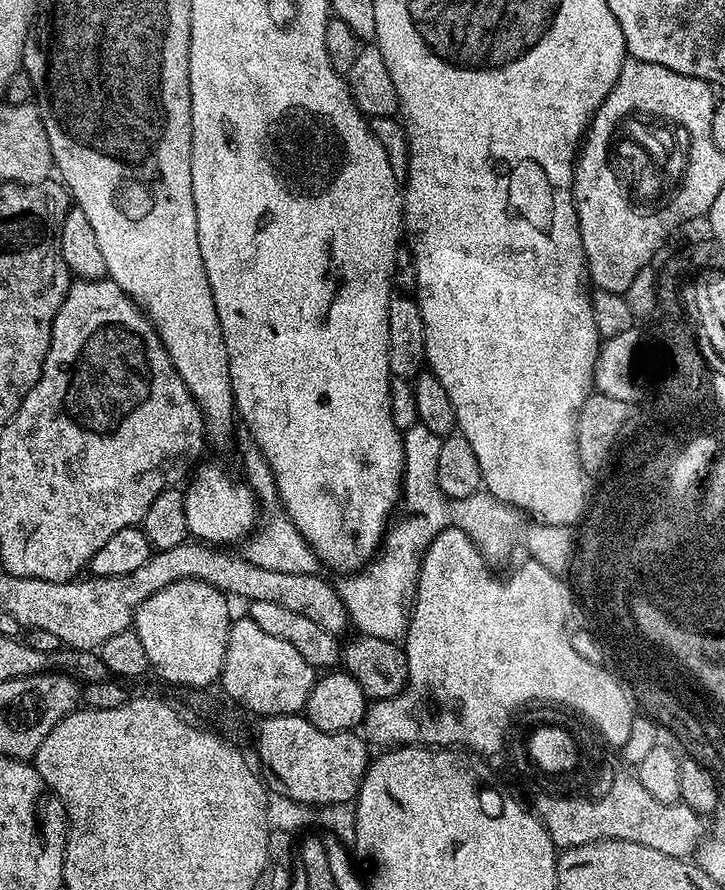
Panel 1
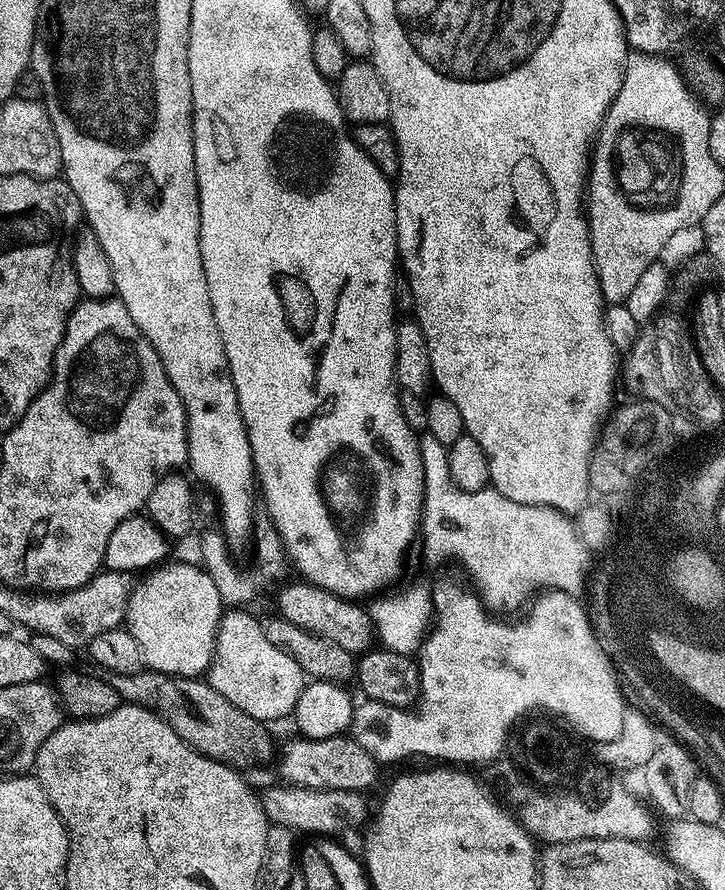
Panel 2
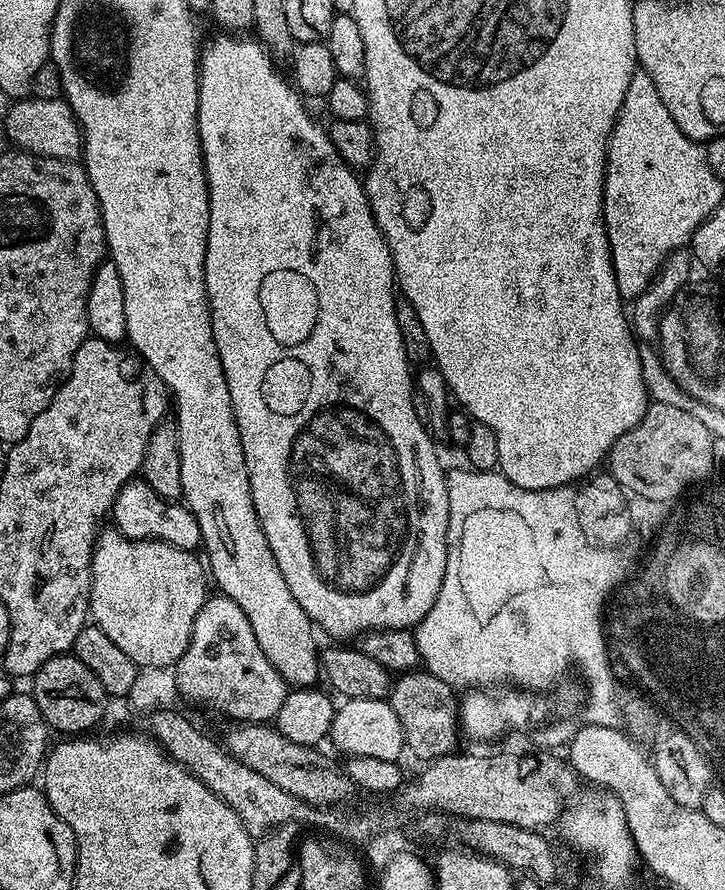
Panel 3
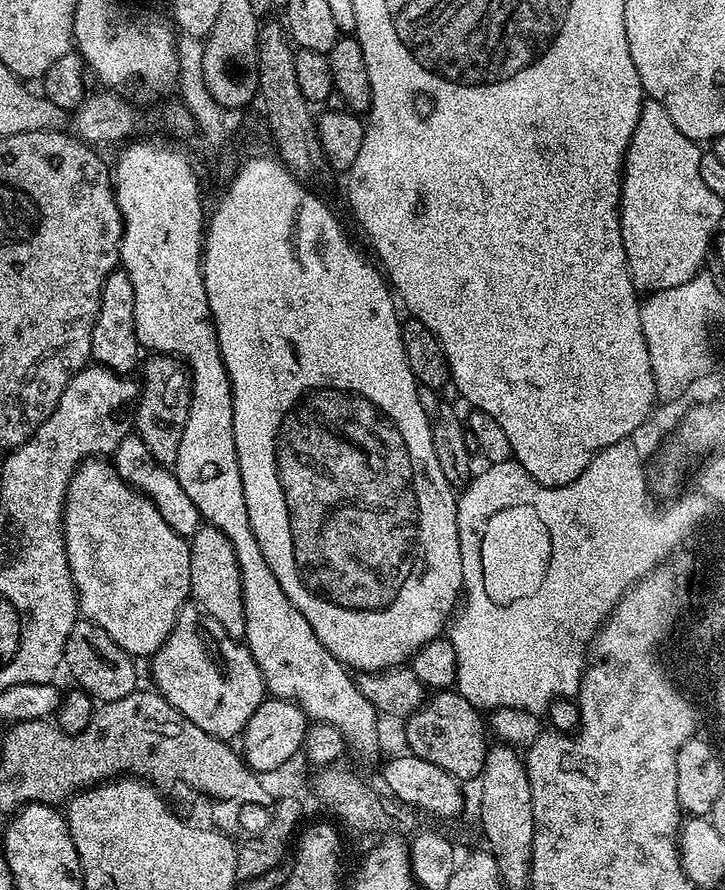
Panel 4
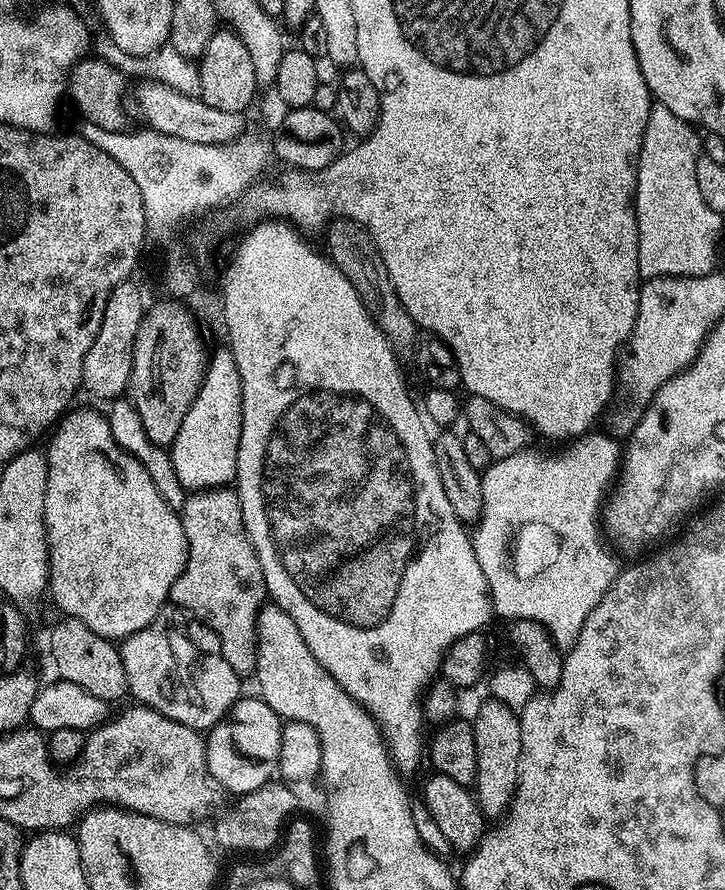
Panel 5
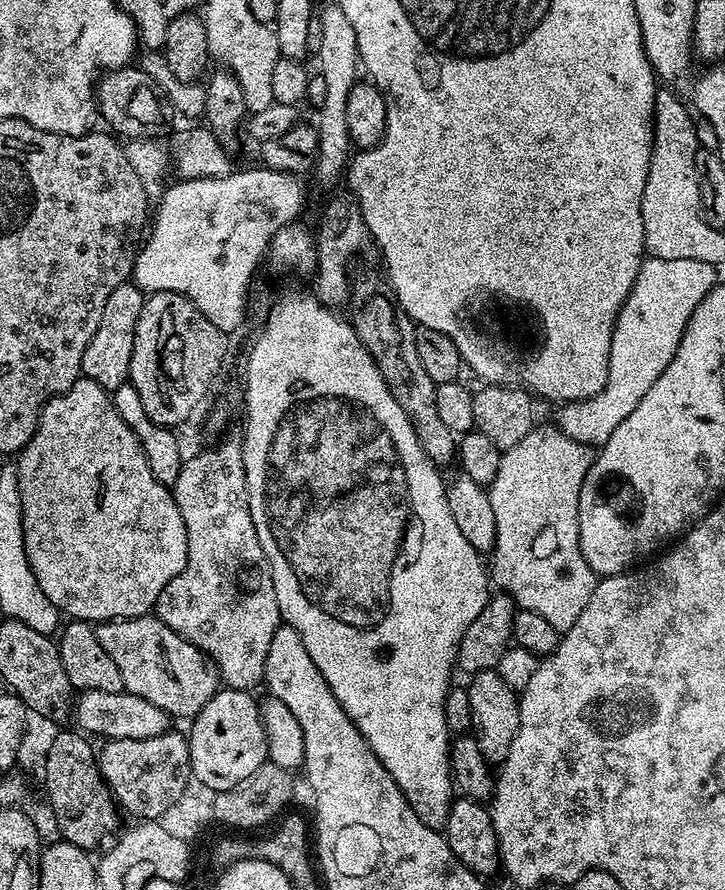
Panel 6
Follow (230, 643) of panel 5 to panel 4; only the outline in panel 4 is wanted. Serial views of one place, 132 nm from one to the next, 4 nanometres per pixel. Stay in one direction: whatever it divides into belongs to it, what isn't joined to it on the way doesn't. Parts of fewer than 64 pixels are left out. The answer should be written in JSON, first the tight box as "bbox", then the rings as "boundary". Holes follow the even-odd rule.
{"bbox":[190,526,246,642],"boundary":[[[201,526],[191,536],[190,582],[192,583],[191,599],[199,605],[203,615],[208,618],[213,616],[227,635],[237,642],[243,641],[246,630],[246,610],[240,581],[240,567],[238,558],[234,558],[234,548],[222,529]]]}

